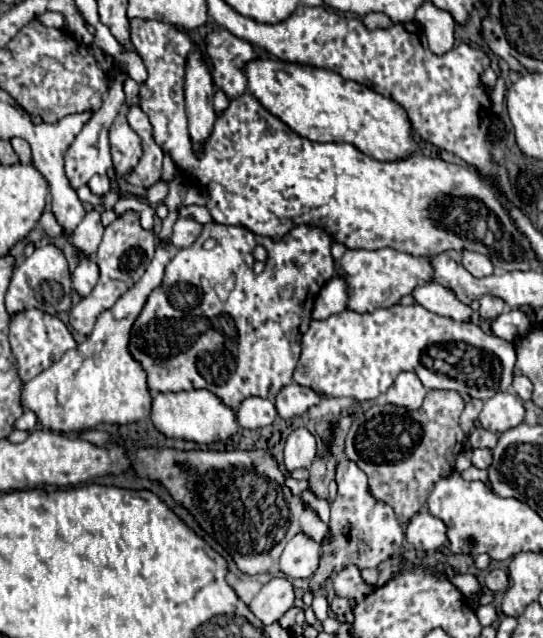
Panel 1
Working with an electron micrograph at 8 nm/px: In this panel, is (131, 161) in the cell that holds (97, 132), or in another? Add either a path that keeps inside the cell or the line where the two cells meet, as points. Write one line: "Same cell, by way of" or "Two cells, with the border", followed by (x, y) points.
Two cells, with the border (118, 176), (112, 162), (109, 131), (120, 110), (125, 109)

